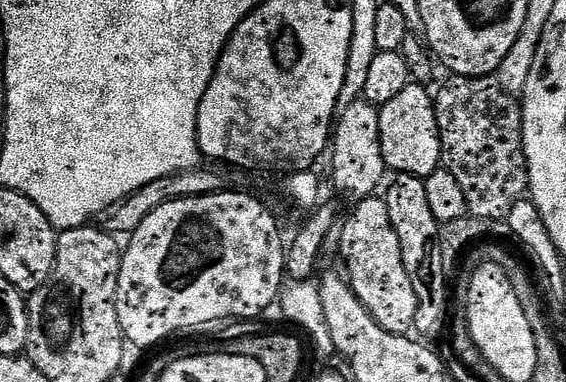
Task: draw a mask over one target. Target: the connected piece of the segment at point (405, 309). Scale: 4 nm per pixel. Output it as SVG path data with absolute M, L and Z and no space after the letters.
M372 195L354 206L355 211L343 225L339 239L339 251L347 267L346 276L351 282L352 291L368 314L387 332L406 336L414 328L419 299L414 290L414 278L410 277L405 267L404 250L395 230L389 223L387 202L384 198L379 199L378 197Z

